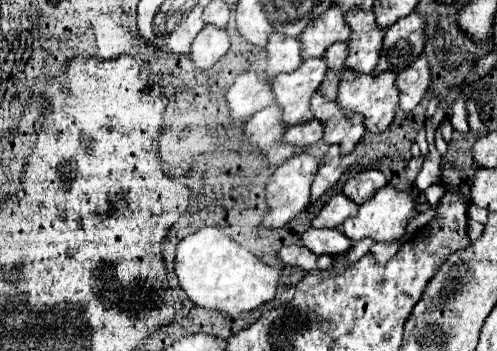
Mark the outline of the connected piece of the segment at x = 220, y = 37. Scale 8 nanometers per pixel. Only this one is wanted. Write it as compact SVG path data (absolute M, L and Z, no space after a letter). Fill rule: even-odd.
M205 26L191 44L189 58L199 70L209 70L229 48L229 36L225 30Z

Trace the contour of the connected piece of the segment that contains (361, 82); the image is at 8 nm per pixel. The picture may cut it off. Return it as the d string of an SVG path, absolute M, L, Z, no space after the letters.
M345 70L339 82L339 94L337 104L341 106L343 114L355 116L361 114L365 118L365 130L367 132L385 132L399 108L399 92L395 88L395 72L383 72L377 78L371 74L355 74Z

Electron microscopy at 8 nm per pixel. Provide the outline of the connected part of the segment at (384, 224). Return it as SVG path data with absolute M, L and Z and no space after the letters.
M385 186L379 192L375 192L375 196L371 200L361 204L359 214L355 218L347 218L341 224L341 230L353 242L363 240L363 238L371 238L375 242L393 242L393 240L399 240L405 234L407 222L415 214L417 214L415 212L415 198L411 198L407 192L399 192L395 188Z

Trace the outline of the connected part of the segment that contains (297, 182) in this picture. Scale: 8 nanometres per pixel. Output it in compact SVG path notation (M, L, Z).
M301 152L301 154L295 154L291 160L283 162L283 166L279 166L273 172L271 180L265 186L265 202L269 208L267 216L263 218L265 228L281 228L309 206L309 188L317 174L317 168L319 168L319 160L307 152Z

